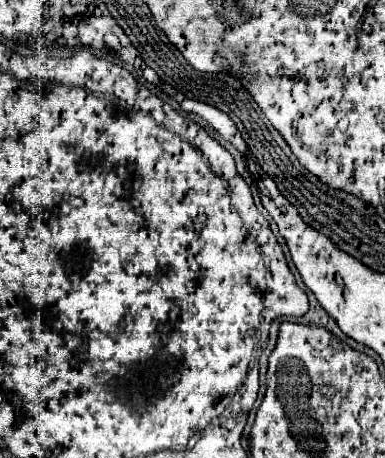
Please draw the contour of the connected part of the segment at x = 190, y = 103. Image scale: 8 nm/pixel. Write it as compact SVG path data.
M177 91L177 93L174 94L174 99L179 103L180 107L182 107L182 110L186 111L186 113L196 113L196 115L202 117L212 129L216 129L216 131L218 131L228 143L232 143L238 151L242 154L247 153L248 147L246 143L244 143L240 131L236 129L234 121L232 121L226 113L222 113L220 109L216 109L216 107L212 107L212 105L208 105L208 103L188 99L180 91Z

